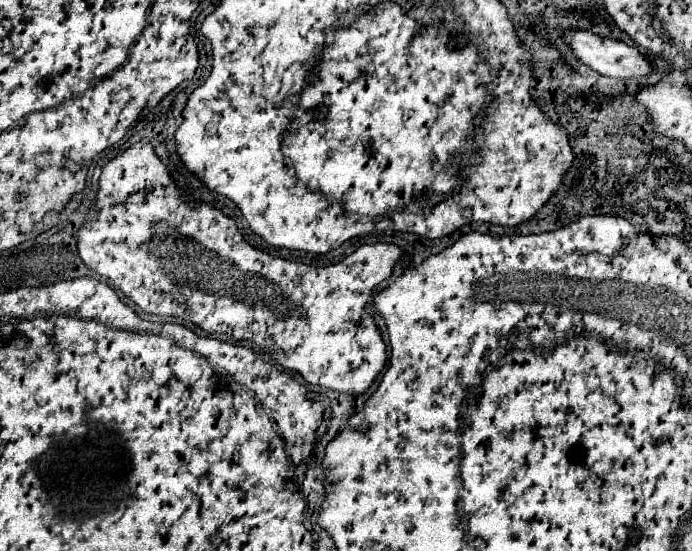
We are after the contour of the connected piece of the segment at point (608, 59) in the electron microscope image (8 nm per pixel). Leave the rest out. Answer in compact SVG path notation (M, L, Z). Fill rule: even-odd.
M568 31L566 41L576 57L606 77L638 79L650 75L652 63L636 49L616 39L604 39L590 31Z

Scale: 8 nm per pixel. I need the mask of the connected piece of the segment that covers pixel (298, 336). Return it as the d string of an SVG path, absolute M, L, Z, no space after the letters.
M140 141L140 143L132 145L130 149L120 153L116 159L112 159L108 165L104 165L102 175L100 175L100 191L98 191L96 205L88 213L88 221L78 231L78 253L90 269L98 269L100 277L108 279L116 289L120 289L128 299L132 299L132 303L136 303L142 311L152 313L152 315L160 315L160 317L178 317L178 319L194 323L196 327L202 327L208 333L226 333L226 335L230 335L238 341L254 343L254 345L262 347L264 351L268 351L276 359L276 363L284 365L286 369L292 369L292 371L300 373L306 383L322 385L322 387L328 387L332 391L340 391L340 393L362 395L372 385L372 381L378 377L378 373L384 369L384 363L386 363L386 357L388 357L386 355L386 345L380 337L380 331L378 331L374 319L370 317L368 305L370 305L374 287L390 277L394 263L400 259L400 255L402 255L400 247L396 247L392 243L362 245L352 255L348 255L344 261L340 261L336 265L328 265L328 267L310 267L310 265L302 265L302 263L286 261L282 257L268 255L268 253L248 245L244 241L244 237L240 235L240 231L236 229L234 221L230 217L226 217L224 213L220 213L218 209L214 209L206 203L188 203L188 201L184 201L182 191L174 185L168 169L156 157L154 147L148 141Z

